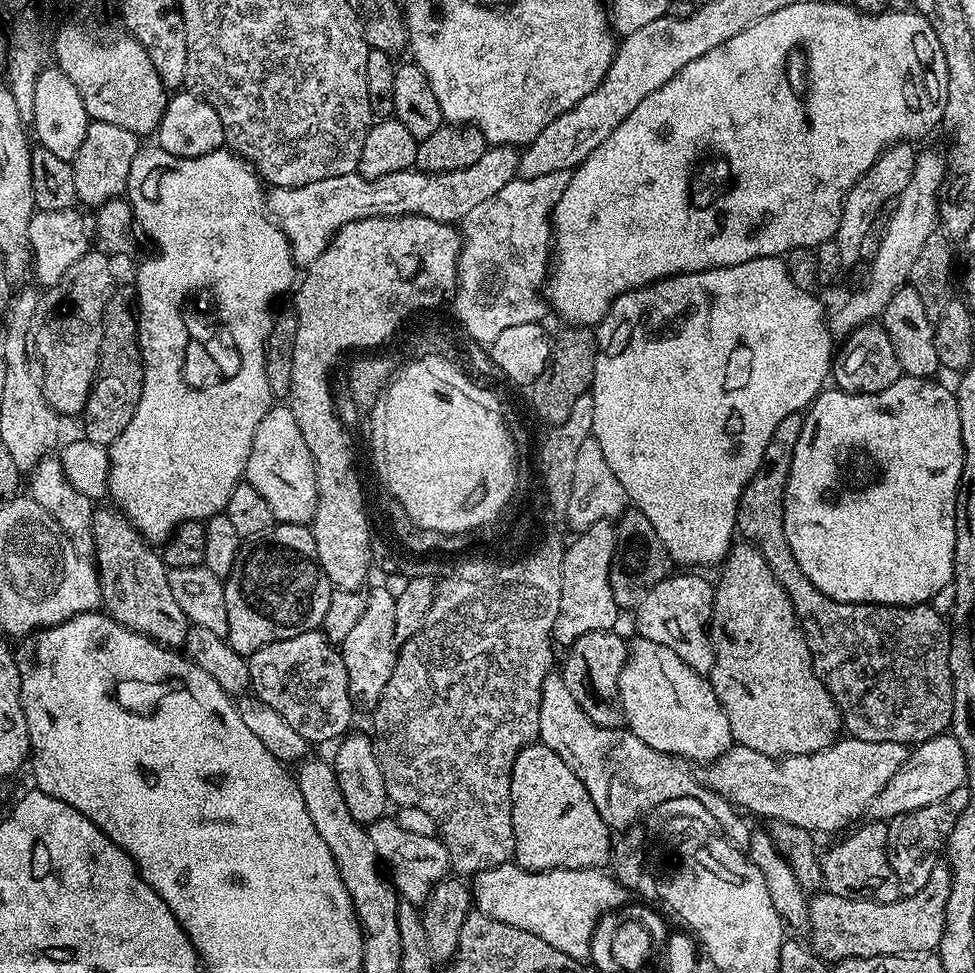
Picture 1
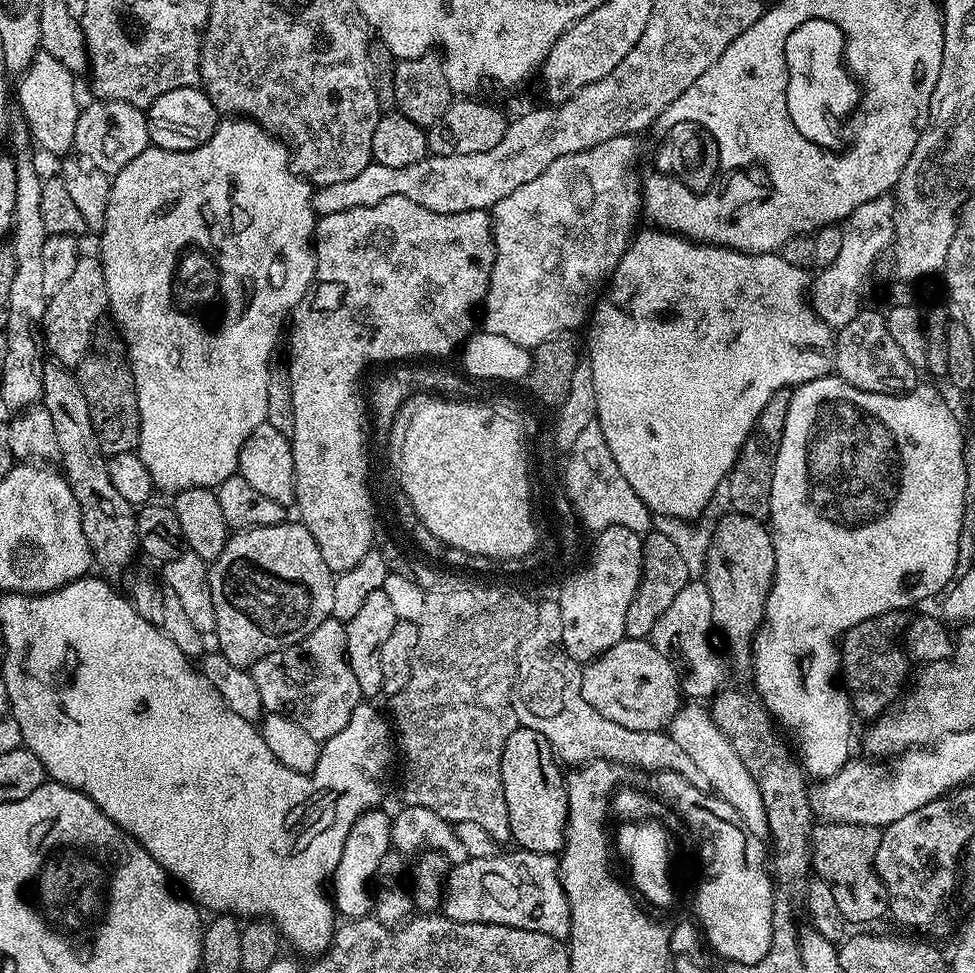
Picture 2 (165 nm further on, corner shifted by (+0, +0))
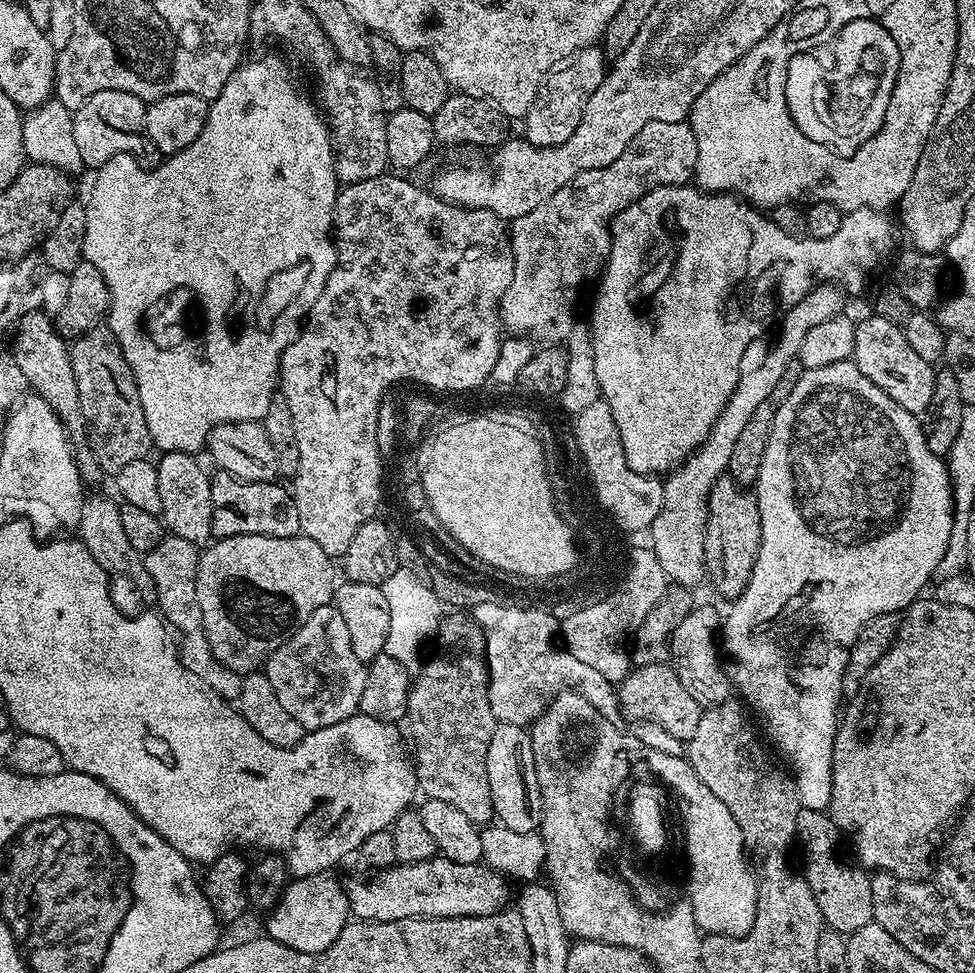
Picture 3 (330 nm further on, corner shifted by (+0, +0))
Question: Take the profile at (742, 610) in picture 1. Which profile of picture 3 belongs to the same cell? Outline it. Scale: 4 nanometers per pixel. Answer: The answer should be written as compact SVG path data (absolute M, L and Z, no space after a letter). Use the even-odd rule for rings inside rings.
M725 474L714 482L708 499L706 522L706 546L704 570L707 583L728 602L737 600L750 582L754 562L758 558L758 546L762 542L762 522L758 514L756 497L749 489L741 488L731 476Z

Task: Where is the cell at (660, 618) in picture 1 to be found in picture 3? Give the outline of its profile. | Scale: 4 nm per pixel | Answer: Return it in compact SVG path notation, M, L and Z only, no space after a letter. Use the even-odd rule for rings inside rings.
M696 606L686 614L686 618L682 618L681 625L678 626L678 630L674 630L672 635L671 666L678 674L678 682L682 682L682 686L686 686L690 698L694 698L694 702L698 702L701 706L726 702L734 692L734 684L729 673L727 676L723 666L720 665L722 648L718 643L718 637L721 632L721 613L716 613L712 608Z

